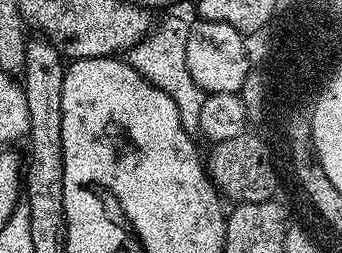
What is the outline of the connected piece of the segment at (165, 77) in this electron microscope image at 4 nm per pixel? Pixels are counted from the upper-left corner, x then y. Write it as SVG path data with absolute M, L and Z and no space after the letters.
M171 16L158 28L159 25L144 40L127 49L125 59L133 70L137 70L137 74L151 81L153 86L165 90L165 94L177 102L185 130L192 134L198 133L205 93L199 89L197 82L193 82L189 66L185 66L185 42L189 42L188 21L183 21L179 16Z

